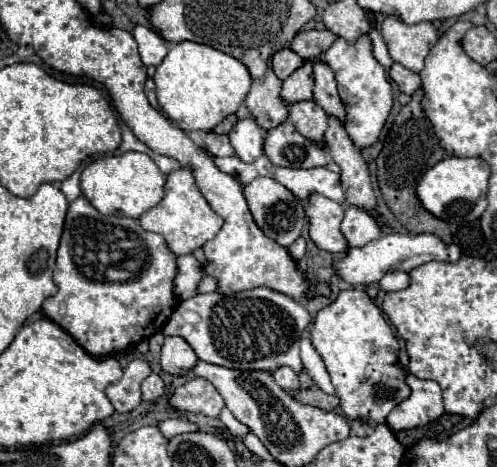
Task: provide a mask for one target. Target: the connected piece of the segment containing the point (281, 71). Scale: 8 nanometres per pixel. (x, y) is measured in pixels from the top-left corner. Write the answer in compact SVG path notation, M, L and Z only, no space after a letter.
M282 49L272 59L272 67L280 79L290 77L302 65L304 65L304 59L300 55L296 55L292 49Z

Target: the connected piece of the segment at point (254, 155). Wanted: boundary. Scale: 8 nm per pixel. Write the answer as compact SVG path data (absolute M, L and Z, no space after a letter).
M254 119L238 121L236 127L228 135L230 135L230 143L236 151L236 157L242 159L244 163L252 163L264 153L262 151L264 131L258 127L258 123Z

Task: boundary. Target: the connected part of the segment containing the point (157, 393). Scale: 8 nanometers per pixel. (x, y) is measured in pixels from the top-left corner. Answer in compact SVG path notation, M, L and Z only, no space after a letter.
M152 373L142 381L142 399L144 401L156 401L164 395L164 381L160 375Z

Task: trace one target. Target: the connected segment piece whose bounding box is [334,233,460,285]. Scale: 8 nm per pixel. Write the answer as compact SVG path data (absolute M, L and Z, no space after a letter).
M390 233L390 235L382 235L376 241L370 241L364 247L350 249L342 261L334 263L334 269L350 285L368 285L368 283L380 281L388 271L412 271L418 265L428 263L428 261L456 263L456 259L460 259L460 249L456 245L444 245L436 235L428 235L428 233L422 233L422 235Z

